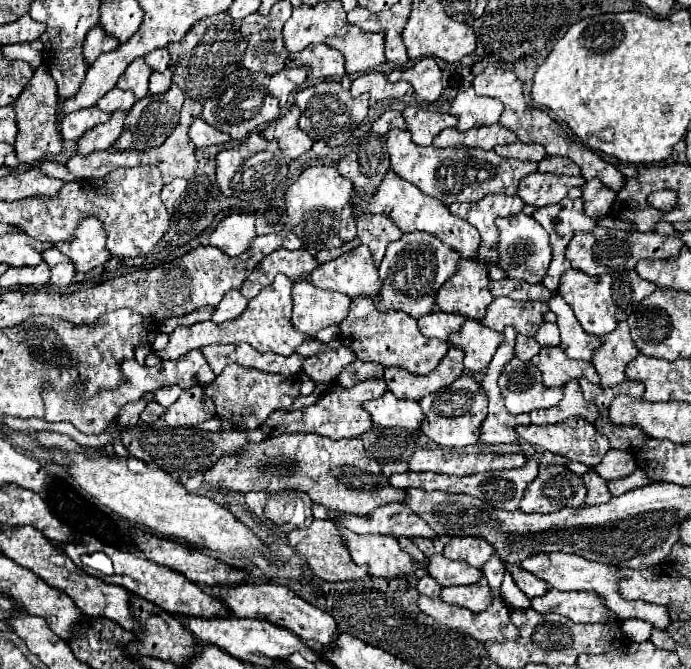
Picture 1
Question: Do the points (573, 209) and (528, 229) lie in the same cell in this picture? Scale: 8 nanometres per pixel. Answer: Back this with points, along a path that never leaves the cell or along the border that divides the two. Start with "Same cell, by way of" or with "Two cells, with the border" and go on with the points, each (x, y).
Two cells, with the border (532, 216), (549, 233), (550, 245), (552, 248), (551, 265), (549, 266), (549, 271), (547, 272), (545, 278), (543, 278), (542, 283)

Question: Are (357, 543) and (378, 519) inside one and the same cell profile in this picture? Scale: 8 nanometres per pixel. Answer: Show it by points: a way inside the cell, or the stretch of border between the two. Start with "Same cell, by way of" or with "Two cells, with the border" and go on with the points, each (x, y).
Two cells, with the border (332, 518), (338, 519), (338, 523), (342, 527), (348, 528), (357, 534), (390, 534), (398, 539)

